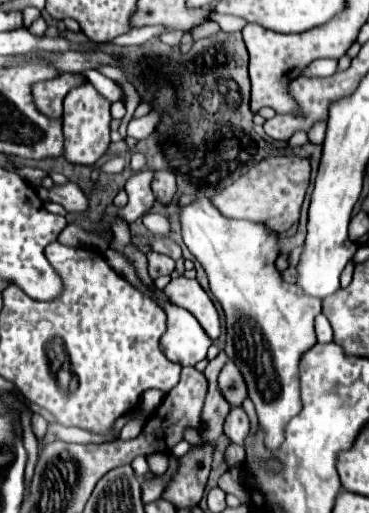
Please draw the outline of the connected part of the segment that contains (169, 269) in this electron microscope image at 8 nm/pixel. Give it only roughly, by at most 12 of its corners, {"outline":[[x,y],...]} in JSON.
{"outline":[[151,251],[147,255],[149,275],[157,279],[175,271],[175,261]]}

